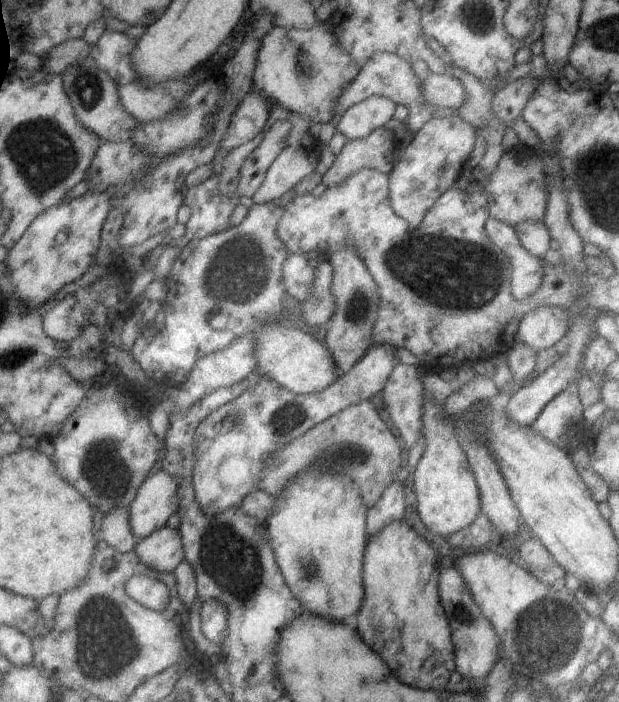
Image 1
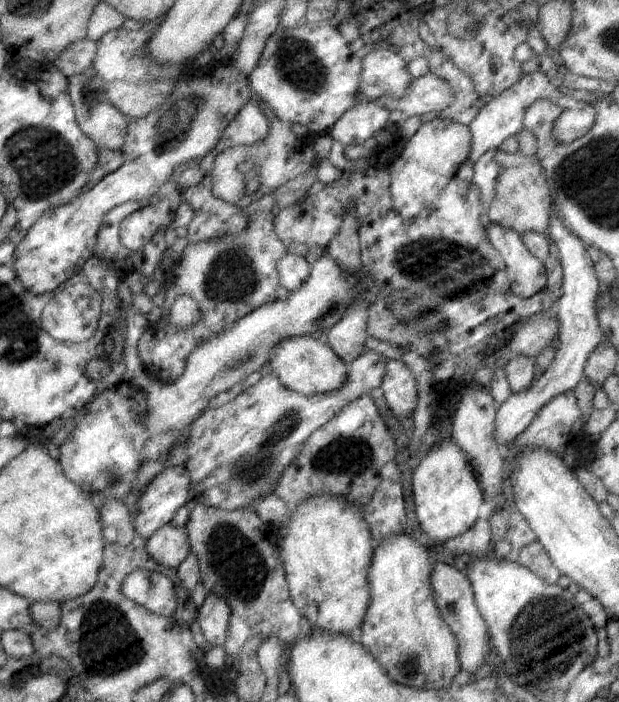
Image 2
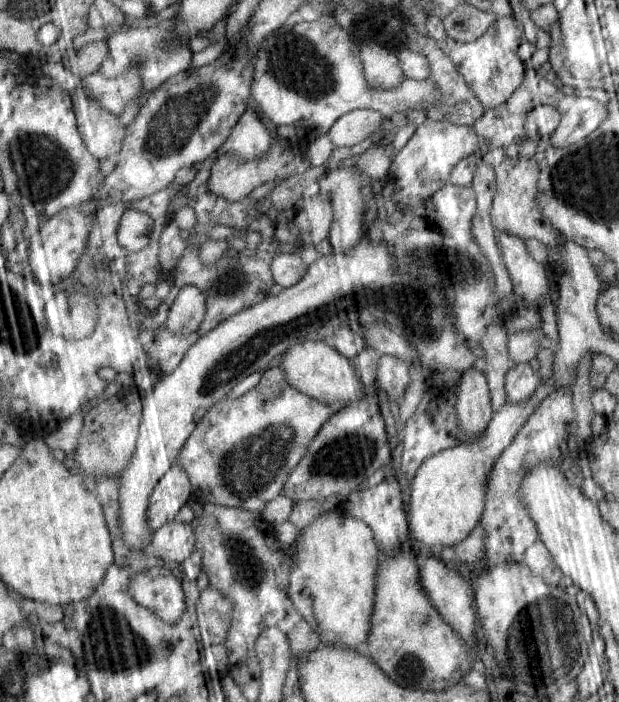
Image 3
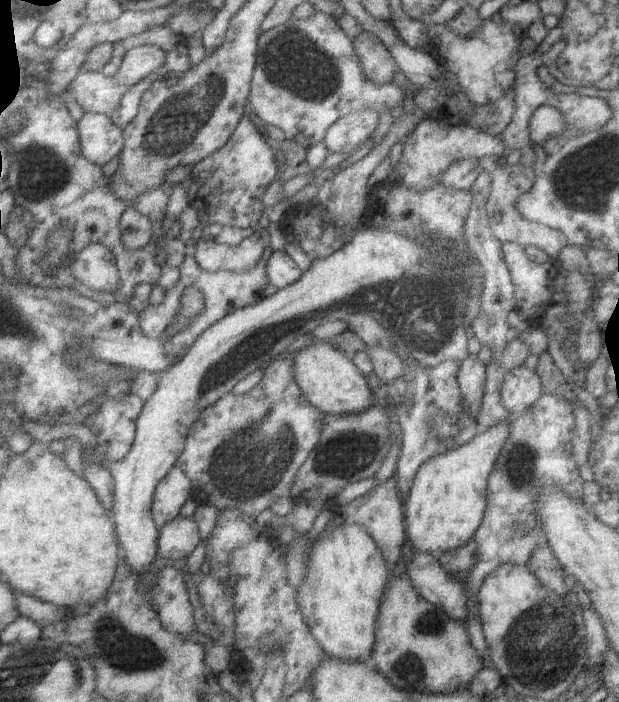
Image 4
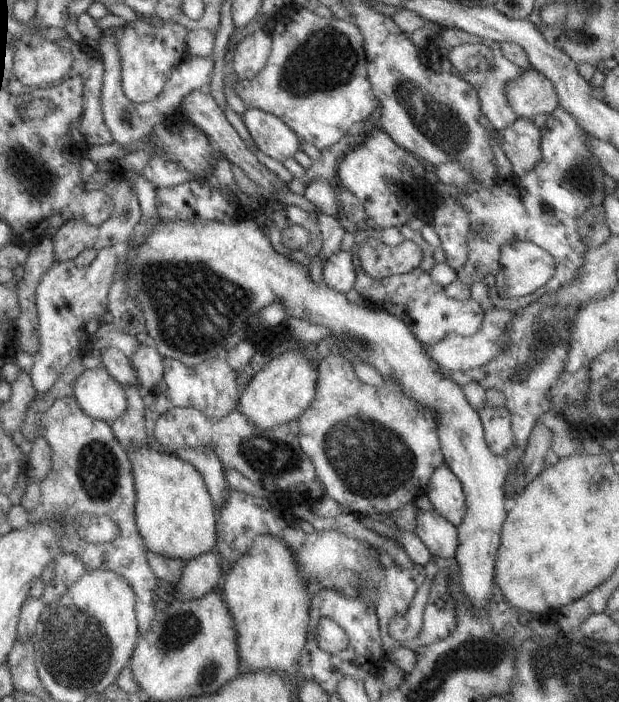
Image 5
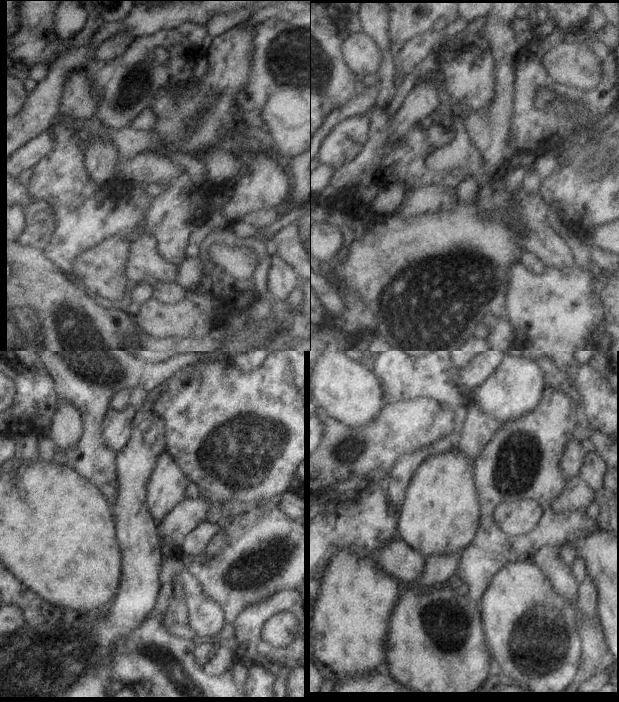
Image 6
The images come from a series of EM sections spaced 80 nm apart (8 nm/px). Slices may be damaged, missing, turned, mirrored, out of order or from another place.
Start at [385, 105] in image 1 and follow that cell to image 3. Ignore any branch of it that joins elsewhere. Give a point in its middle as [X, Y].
[358, 125]

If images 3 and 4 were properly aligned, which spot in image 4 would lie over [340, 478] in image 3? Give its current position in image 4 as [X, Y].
[340, 478]

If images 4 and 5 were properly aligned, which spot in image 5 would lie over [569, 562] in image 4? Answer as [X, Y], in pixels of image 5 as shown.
[49, 562]

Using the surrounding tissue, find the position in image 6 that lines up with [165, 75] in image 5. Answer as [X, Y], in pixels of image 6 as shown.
[454, 77]

